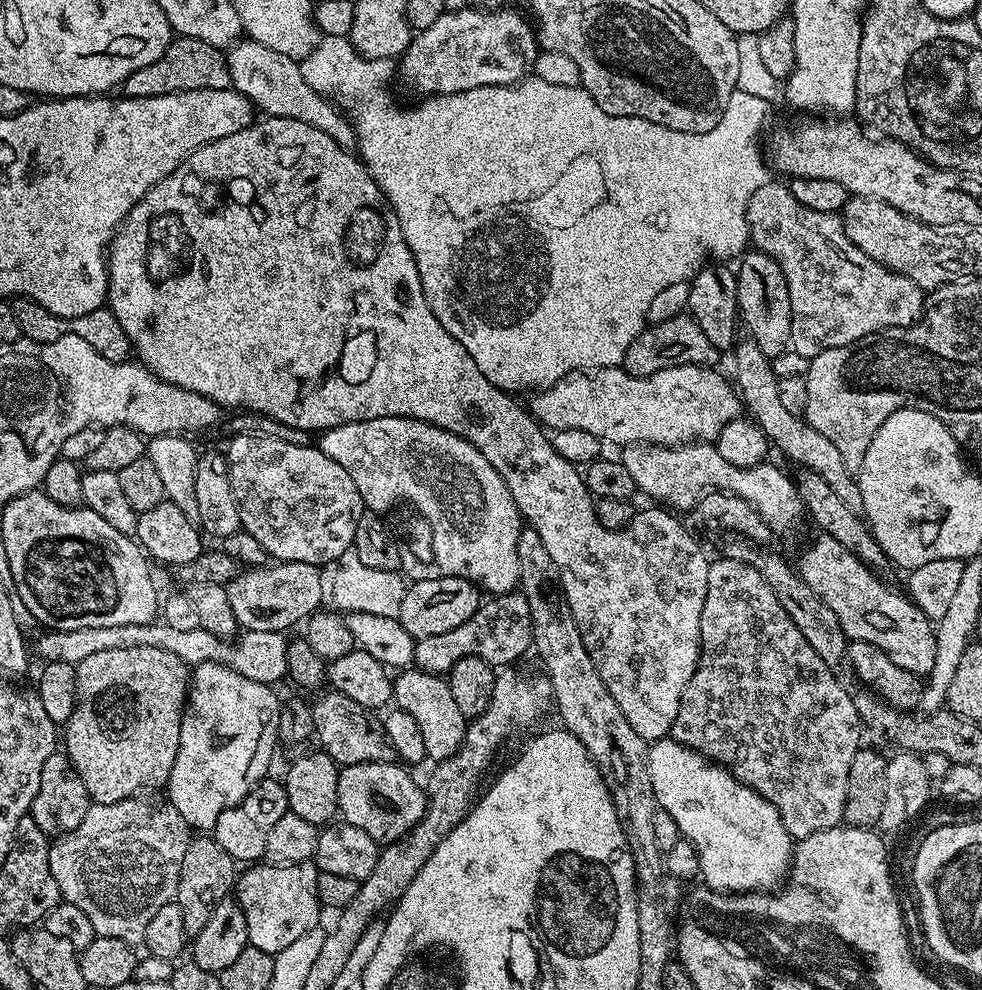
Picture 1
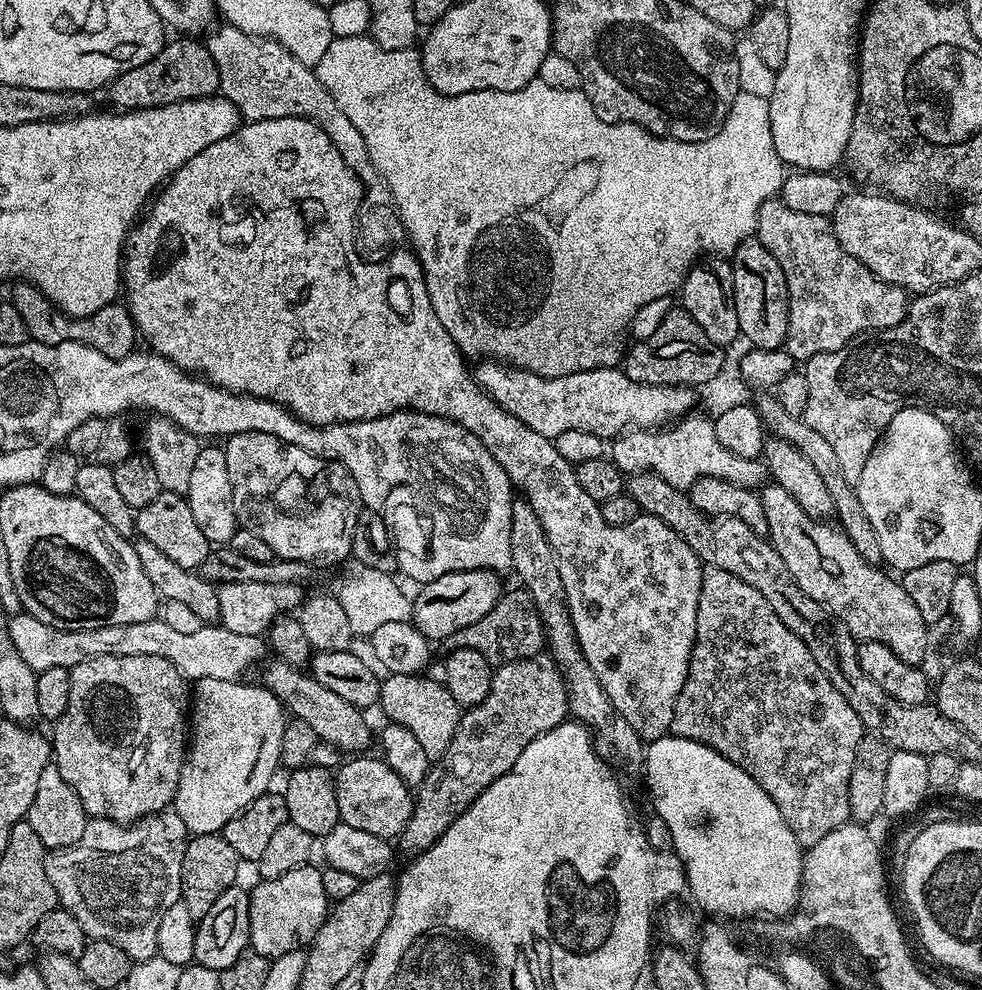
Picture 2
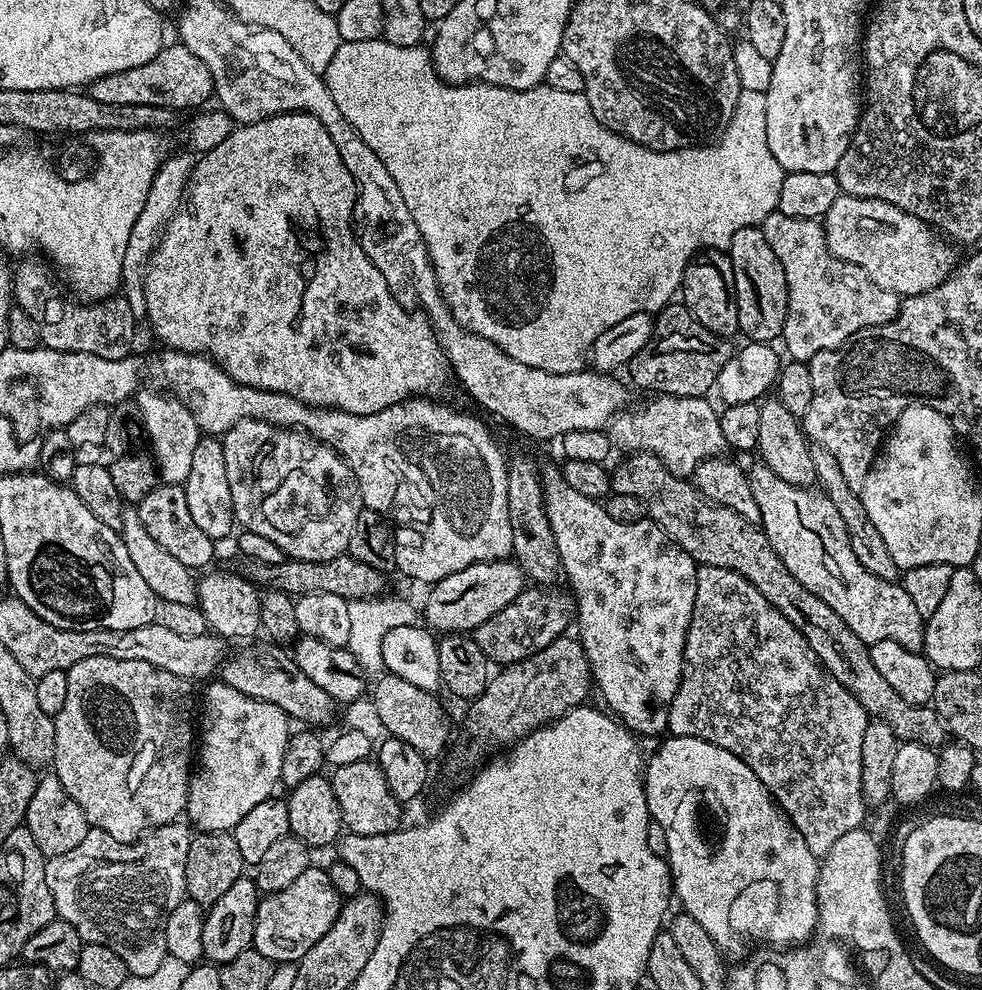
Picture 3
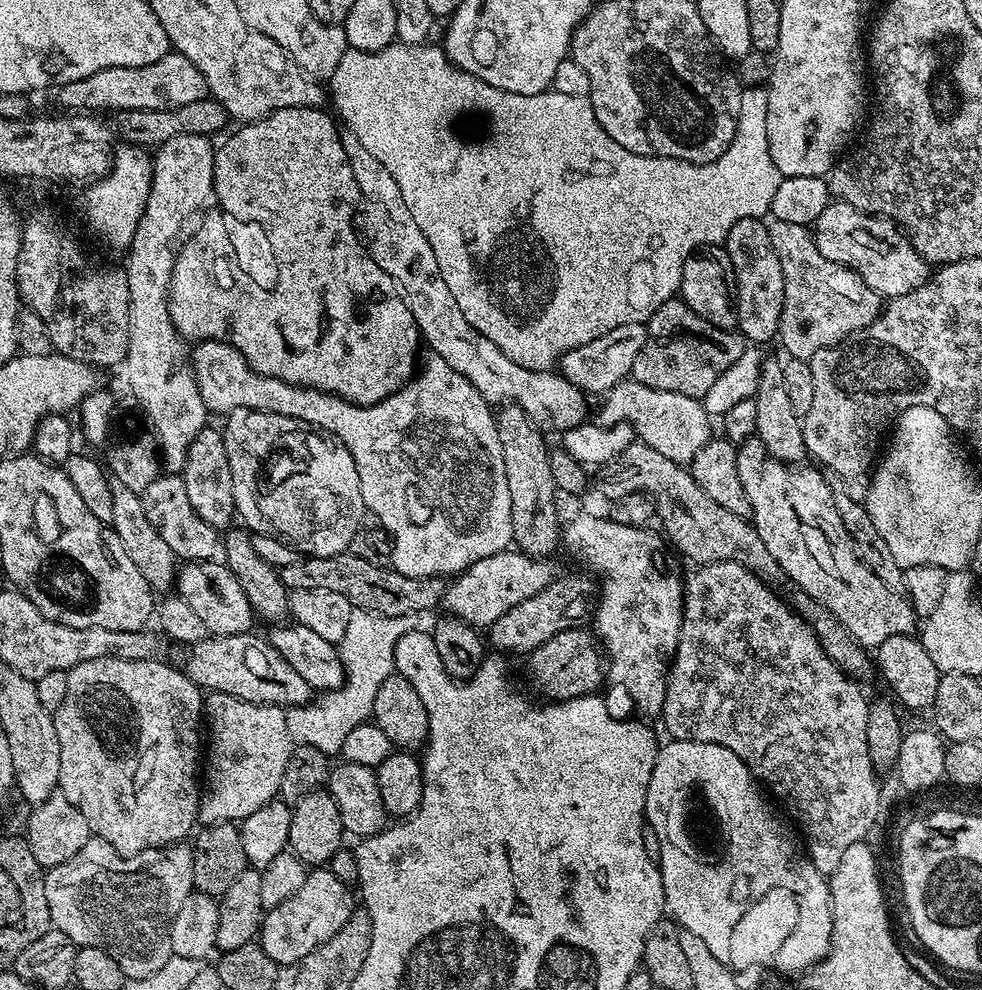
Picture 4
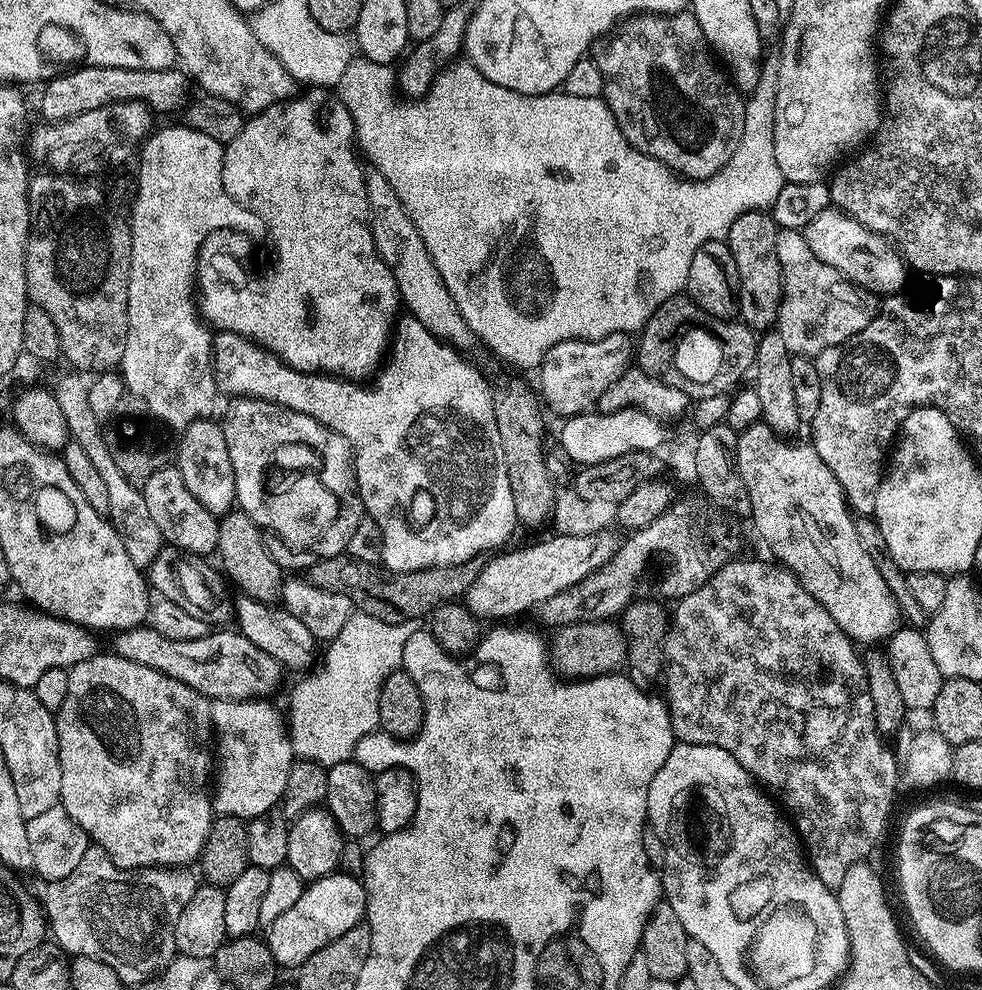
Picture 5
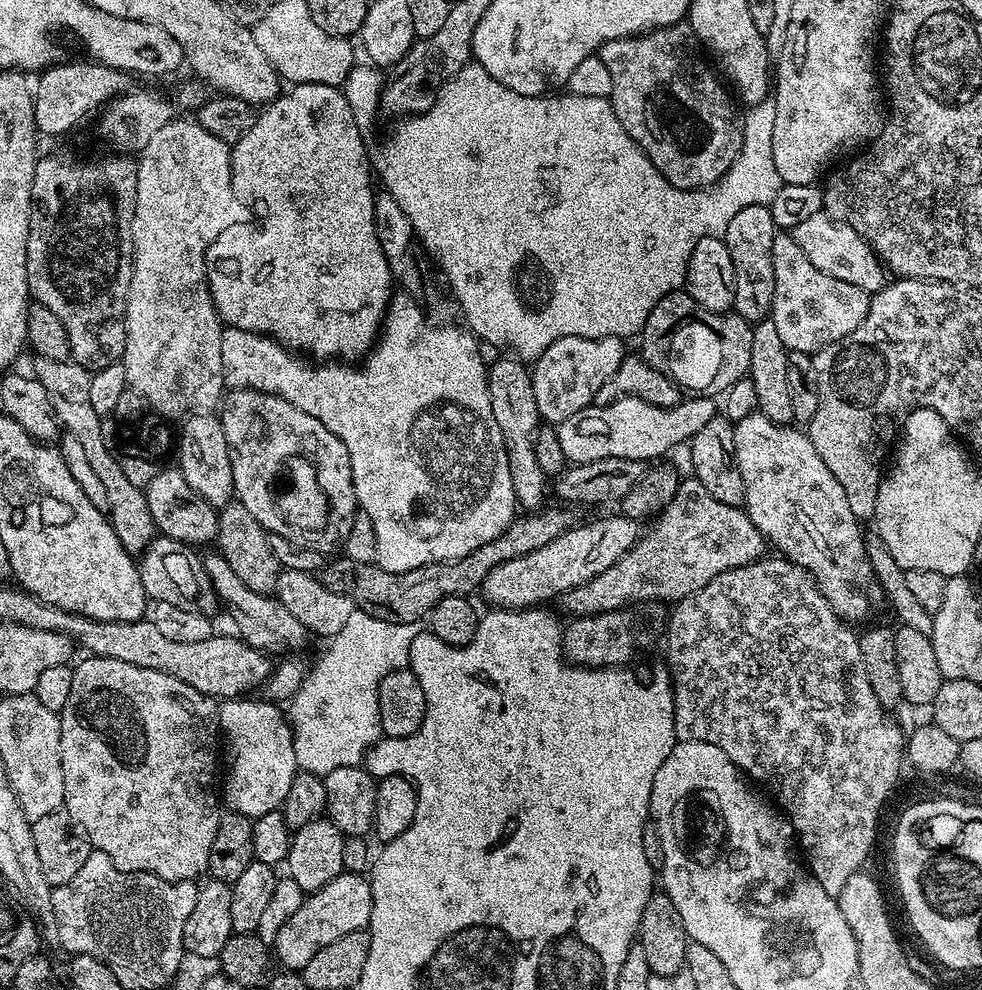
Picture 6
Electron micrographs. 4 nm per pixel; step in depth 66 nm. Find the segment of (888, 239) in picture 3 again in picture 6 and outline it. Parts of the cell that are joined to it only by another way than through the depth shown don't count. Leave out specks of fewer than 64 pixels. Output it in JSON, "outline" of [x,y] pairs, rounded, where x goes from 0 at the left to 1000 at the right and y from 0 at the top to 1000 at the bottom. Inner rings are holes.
{"outline":[[[840,213],[829,216],[825,224],[817,224],[805,231],[804,237],[813,244],[813,248],[817,248],[817,253],[825,261],[825,265],[829,265],[829,269],[855,283],[865,283],[885,297],[895,295],[901,287],[905,286],[905,276],[892,252],[884,245],[884,241],[870,228],[849,221]]]}

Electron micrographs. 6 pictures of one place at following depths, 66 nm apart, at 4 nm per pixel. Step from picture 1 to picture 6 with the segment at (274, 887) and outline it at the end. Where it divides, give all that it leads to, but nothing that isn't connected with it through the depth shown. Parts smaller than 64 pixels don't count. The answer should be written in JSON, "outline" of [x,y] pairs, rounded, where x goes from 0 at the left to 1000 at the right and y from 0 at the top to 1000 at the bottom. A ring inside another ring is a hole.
{"outline":[[[347,881],[344,887],[332,891],[323,901],[311,904],[308,915],[283,939],[279,966],[286,979],[304,983],[336,952],[344,952],[351,943],[372,940],[379,918],[379,894],[374,884],[365,881]]]}

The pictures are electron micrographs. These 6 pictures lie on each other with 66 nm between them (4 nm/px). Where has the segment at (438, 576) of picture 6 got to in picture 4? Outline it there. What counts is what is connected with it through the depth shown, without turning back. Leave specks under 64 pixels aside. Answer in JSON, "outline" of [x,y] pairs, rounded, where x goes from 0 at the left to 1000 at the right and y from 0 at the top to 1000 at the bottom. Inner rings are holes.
{"outline":[[[356,556],[345,558],[339,562],[310,562],[295,568],[295,572],[284,575],[287,588],[294,599],[303,596],[337,596],[340,600],[348,600],[359,615],[369,618],[380,618],[382,622],[424,622],[435,614],[440,614],[452,605],[453,587],[446,582],[411,582],[396,572],[381,572],[381,568],[373,568],[365,564]]]}

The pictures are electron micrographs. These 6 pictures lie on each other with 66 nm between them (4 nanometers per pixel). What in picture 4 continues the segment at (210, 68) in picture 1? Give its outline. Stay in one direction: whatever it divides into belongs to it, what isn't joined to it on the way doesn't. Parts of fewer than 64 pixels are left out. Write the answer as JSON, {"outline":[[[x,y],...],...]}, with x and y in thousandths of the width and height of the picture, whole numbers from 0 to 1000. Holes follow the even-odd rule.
{"outline":[[[173,51],[161,63],[153,67],[112,67],[92,75],[92,79],[79,79],[79,83],[60,86],[62,110],[74,114],[98,115],[102,113],[127,113],[128,111],[165,111],[190,107],[213,96],[206,71],[193,63],[184,53]]]}

